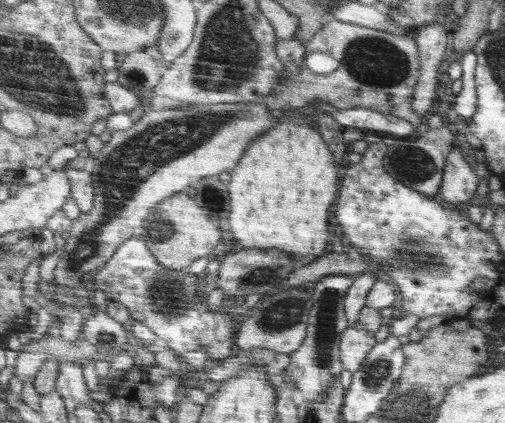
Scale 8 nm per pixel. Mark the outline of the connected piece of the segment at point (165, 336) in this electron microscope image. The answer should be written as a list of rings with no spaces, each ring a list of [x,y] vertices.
[[[134,234],[117,249],[113,257],[98,269],[91,279],[91,286],[98,292],[104,292],[114,302],[120,302],[128,308],[131,320],[143,322],[160,339],[160,343],[170,347],[177,354],[203,351],[211,362],[228,358],[234,340],[234,320],[224,312],[208,312],[204,300],[196,304],[194,282],[197,275],[189,269],[174,270],[166,268],[157,261],[157,257],[148,250],[142,234]]]

